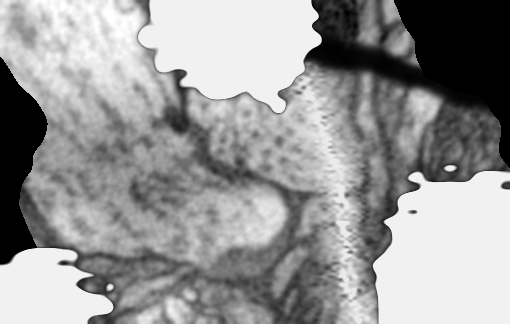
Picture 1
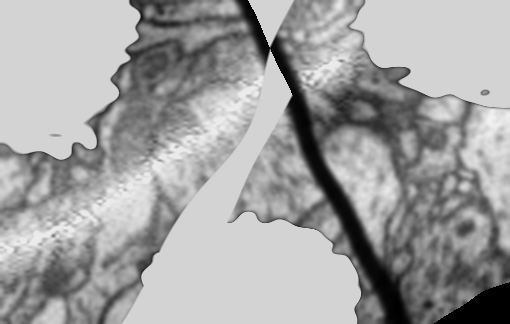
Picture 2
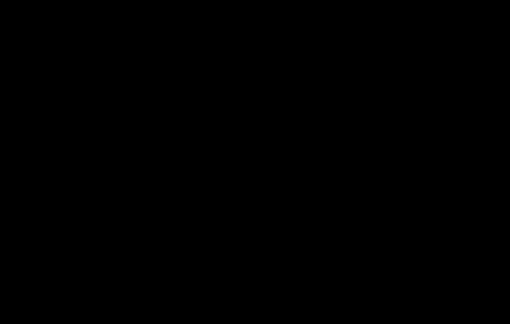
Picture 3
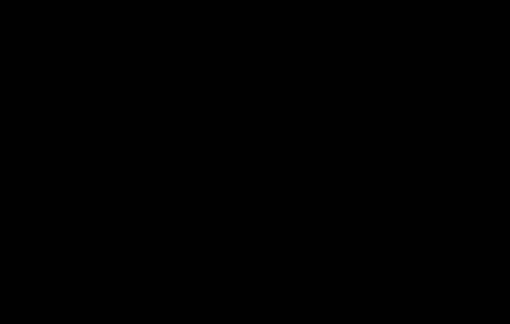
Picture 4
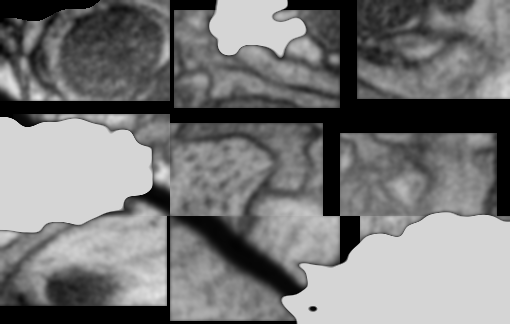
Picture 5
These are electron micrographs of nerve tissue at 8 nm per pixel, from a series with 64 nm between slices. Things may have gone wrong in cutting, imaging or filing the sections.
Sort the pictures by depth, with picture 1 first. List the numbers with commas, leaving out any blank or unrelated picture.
1, 5, 2

